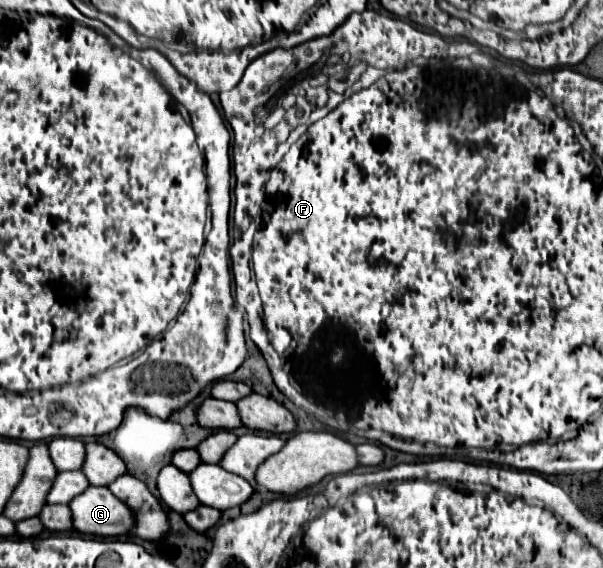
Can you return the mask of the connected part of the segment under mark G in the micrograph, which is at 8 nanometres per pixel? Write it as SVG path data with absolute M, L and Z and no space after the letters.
M88 487L68 503L72 511L72 527L80 533L114 537L126 535L132 525L132 513L108 487Z

